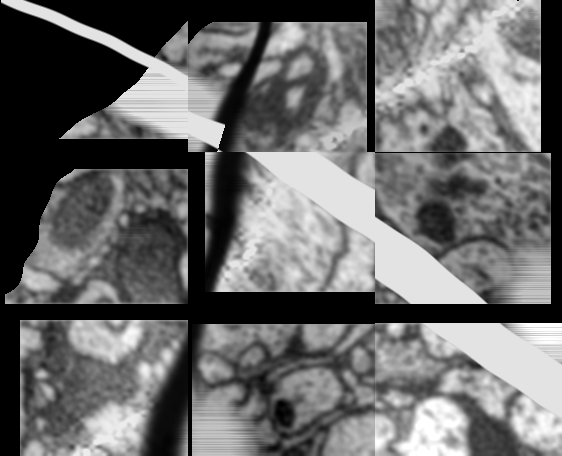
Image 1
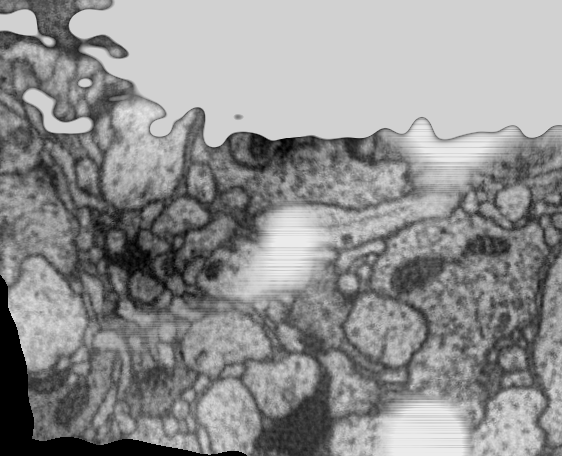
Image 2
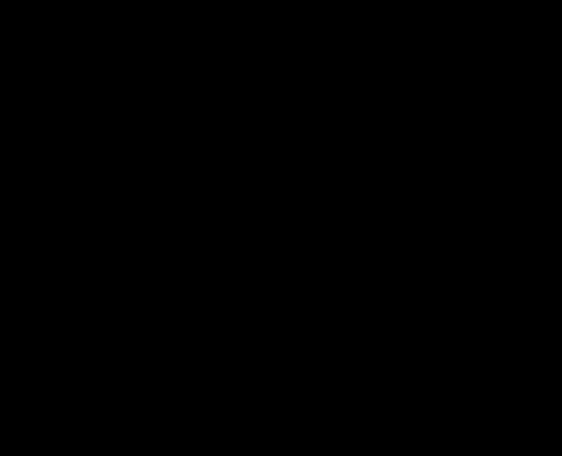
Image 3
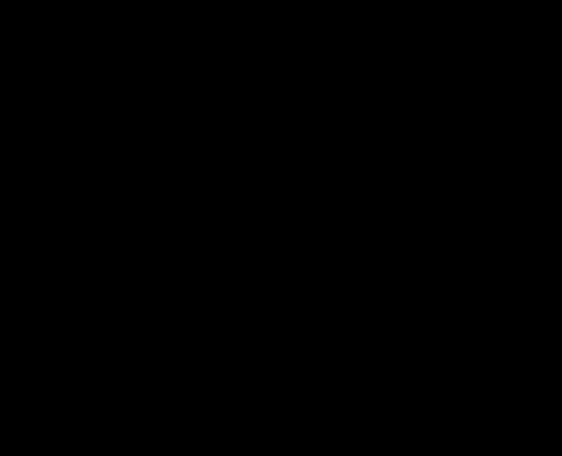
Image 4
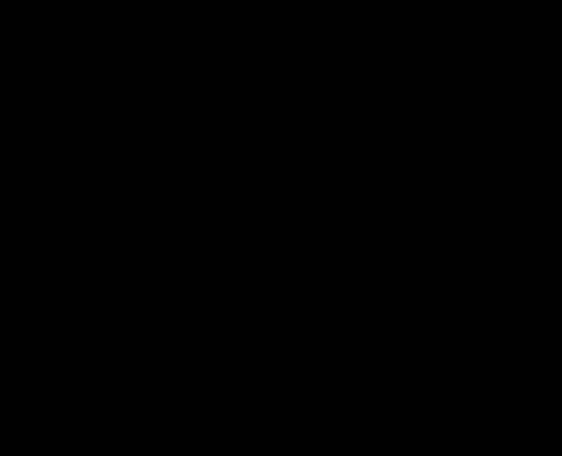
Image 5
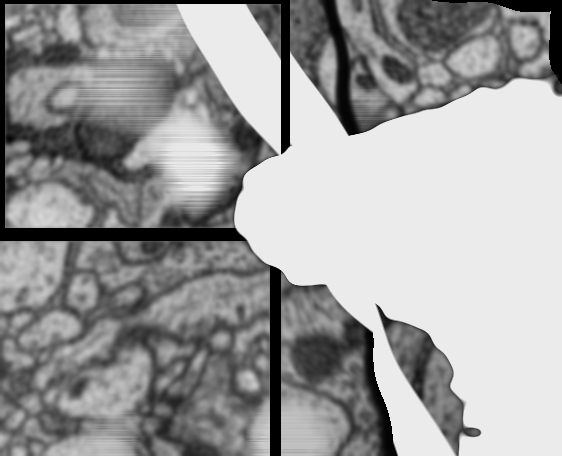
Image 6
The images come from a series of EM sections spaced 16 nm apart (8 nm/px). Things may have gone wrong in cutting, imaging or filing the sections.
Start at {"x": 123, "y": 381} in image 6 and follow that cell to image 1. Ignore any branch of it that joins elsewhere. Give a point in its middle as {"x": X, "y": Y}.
{"x": 305, "y": 393}

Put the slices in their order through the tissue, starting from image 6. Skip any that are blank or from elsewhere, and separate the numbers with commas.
6, 2, 1

